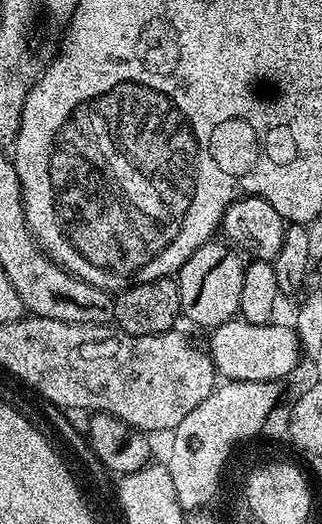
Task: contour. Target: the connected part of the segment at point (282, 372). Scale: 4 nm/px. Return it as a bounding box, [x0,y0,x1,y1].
[206,319,302,382]

